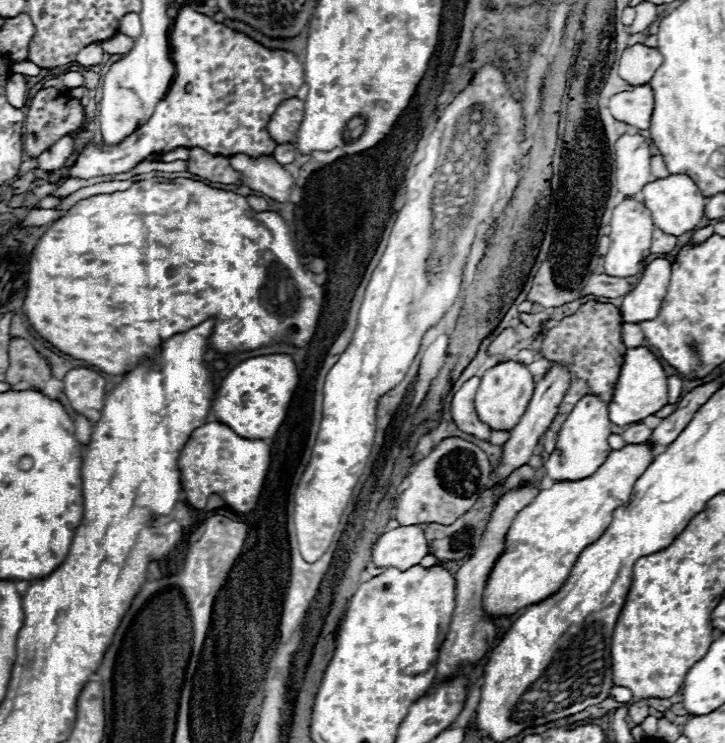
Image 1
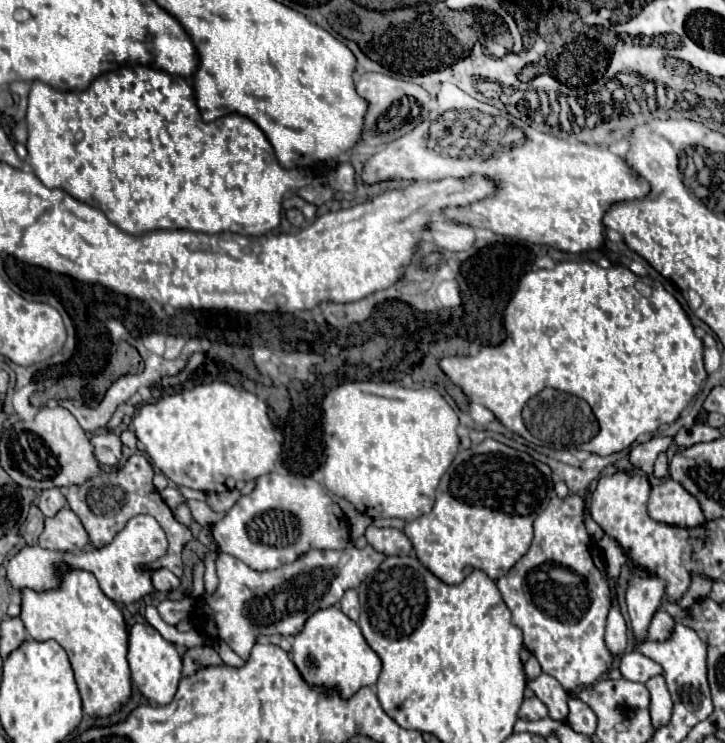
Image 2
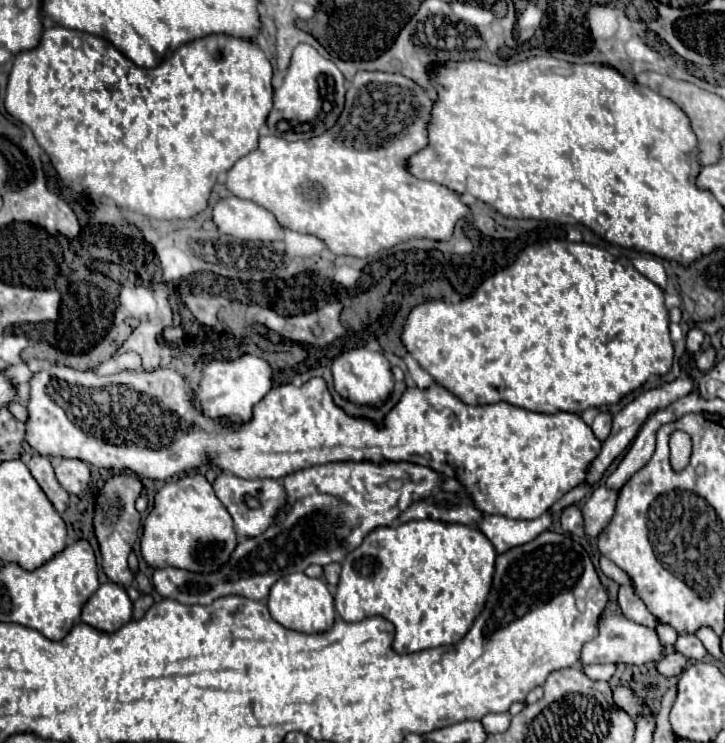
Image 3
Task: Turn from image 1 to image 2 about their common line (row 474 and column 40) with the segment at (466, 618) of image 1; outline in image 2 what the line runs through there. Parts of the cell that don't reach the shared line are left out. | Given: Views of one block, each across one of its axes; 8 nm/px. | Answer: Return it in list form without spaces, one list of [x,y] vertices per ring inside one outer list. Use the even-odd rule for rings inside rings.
[[[64,506],[54,518],[46,518],[42,540],[38,540],[38,544],[48,550],[74,552],[88,544],[88,534],[80,518],[68,506]]]

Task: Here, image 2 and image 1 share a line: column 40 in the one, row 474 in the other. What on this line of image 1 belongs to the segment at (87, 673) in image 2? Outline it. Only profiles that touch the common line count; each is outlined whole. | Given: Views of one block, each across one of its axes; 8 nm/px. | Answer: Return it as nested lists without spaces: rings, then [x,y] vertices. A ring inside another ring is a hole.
[[[650,442],[626,444],[620,450],[612,450],[592,476],[574,482],[554,482],[554,486],[540,490],[532,504],[518,512],[506,534],[506,548],[494,564],[482,594],[484,610],[492,616],[514,614],[558,592],[582,548],[598,540],[610,526],[612,512],[630,500],[634,482],[656,454]]]

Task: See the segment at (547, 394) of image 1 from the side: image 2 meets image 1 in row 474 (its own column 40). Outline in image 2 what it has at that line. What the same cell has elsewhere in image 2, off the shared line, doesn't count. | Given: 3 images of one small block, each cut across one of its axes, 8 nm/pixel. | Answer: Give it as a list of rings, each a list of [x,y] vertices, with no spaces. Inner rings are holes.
[[[50,488],[50,490],[42,490],[40,498],[38,498],[38,506],[42,510],[42,514],[46,518],[54,516],[58,510],[62,510],[66,506],[66,498],[64,498],[64,490],[62,488]]]

